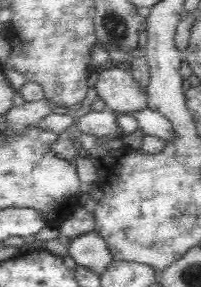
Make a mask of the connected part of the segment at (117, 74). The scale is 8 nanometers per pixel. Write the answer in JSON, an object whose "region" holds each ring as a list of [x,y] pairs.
{"region":[[[115,63],[109,69],[99,71],[98,83],[96,83],[98,98],[106,104],[104,112],[110,111],[117,116],[122,114],[132,114],[142,112],[147,109],[147,93],[145,93],[137,81],[133,79],[128,67]]]}

